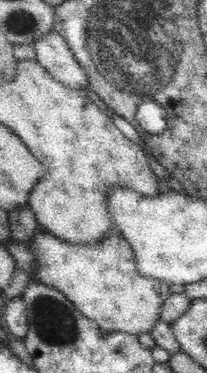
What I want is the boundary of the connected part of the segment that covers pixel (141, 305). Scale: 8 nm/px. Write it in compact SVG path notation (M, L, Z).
M46 230L35 235L26 244L35 254L36 282L65 294L86 318L97 322L103 330L134 336L152 330L162 302L172 292L167 282L146 278L137 271L137 261L128 241L110 232L97 245L78 246L59 240Z

